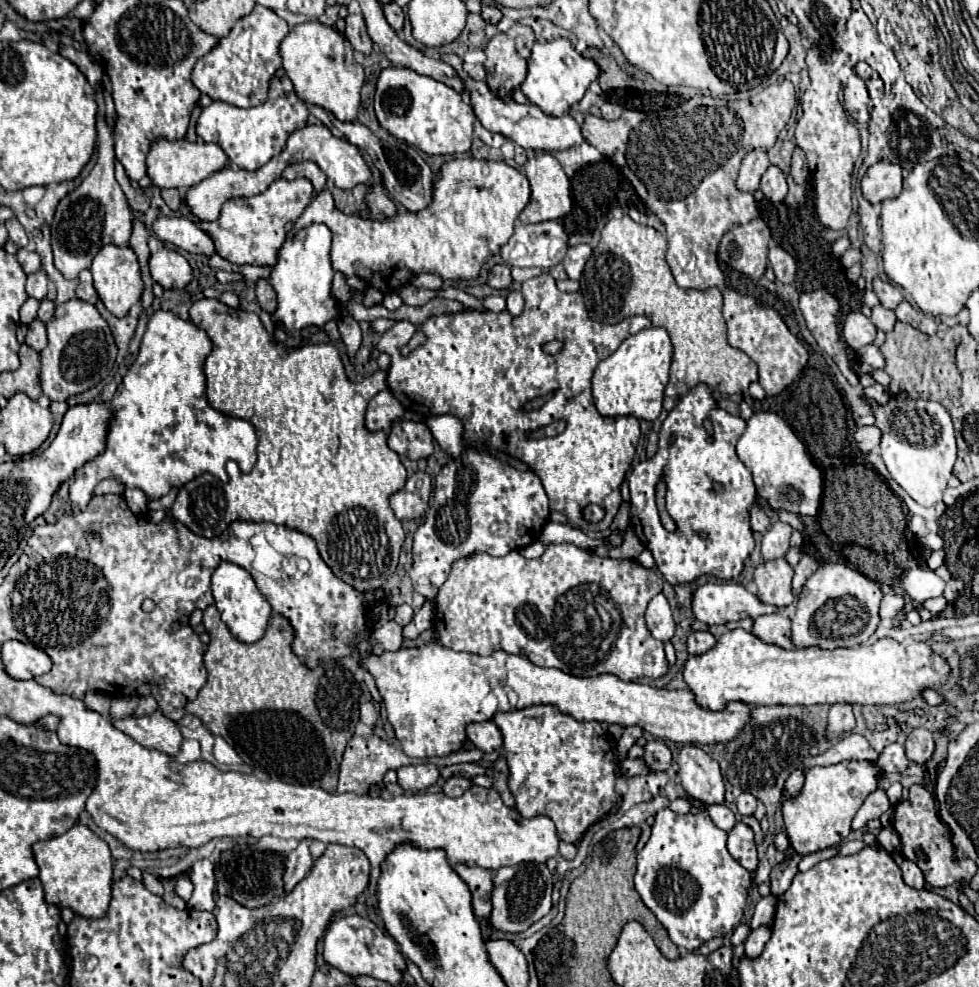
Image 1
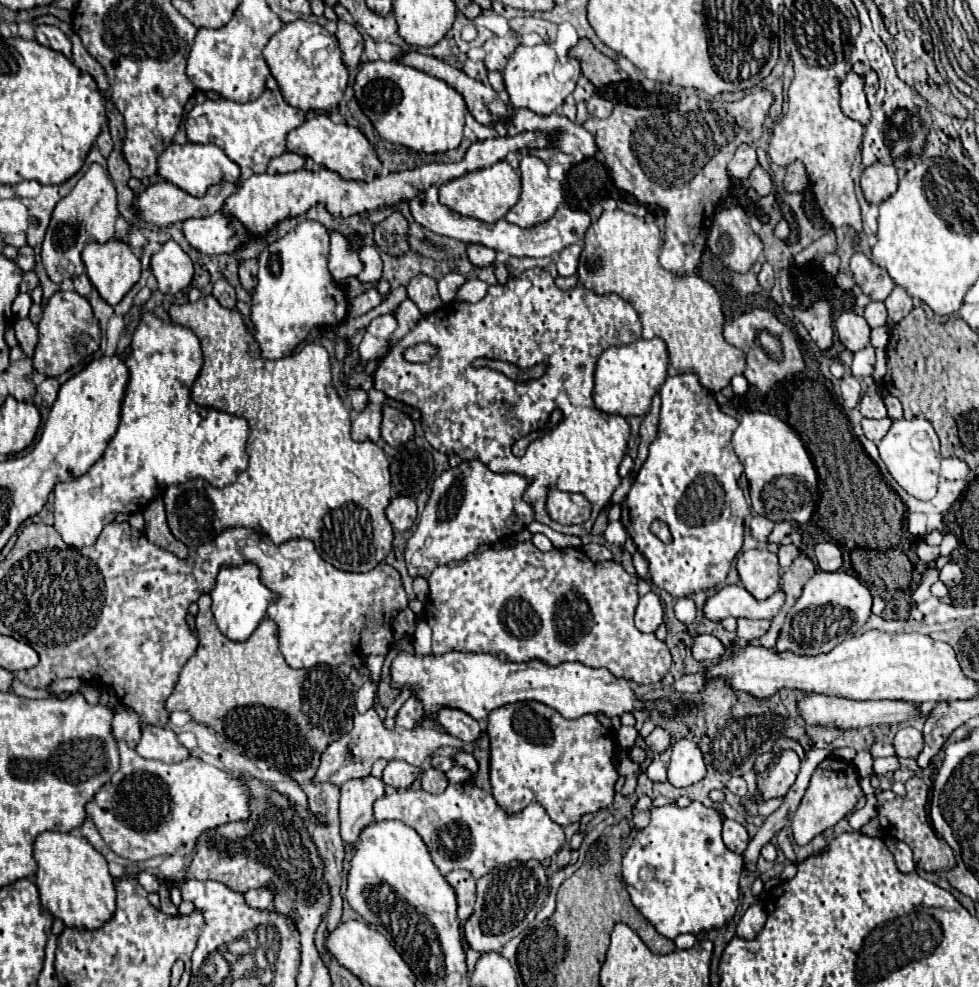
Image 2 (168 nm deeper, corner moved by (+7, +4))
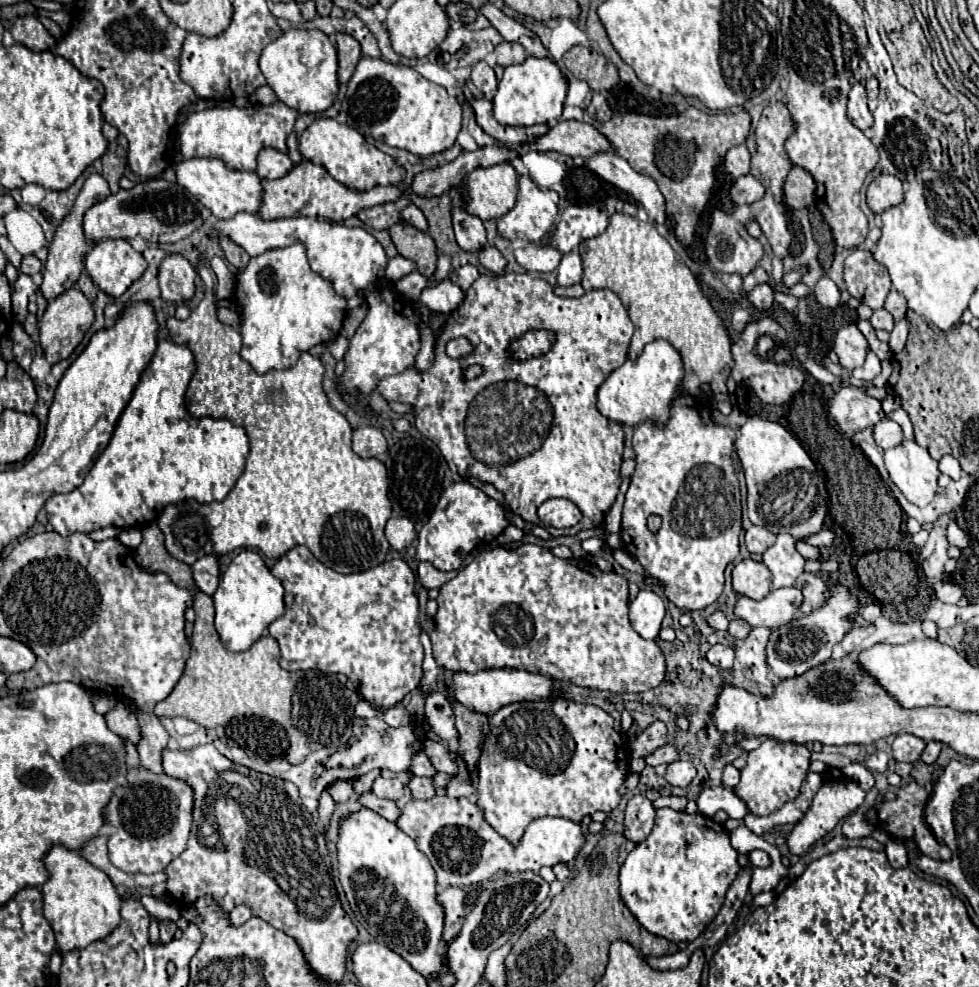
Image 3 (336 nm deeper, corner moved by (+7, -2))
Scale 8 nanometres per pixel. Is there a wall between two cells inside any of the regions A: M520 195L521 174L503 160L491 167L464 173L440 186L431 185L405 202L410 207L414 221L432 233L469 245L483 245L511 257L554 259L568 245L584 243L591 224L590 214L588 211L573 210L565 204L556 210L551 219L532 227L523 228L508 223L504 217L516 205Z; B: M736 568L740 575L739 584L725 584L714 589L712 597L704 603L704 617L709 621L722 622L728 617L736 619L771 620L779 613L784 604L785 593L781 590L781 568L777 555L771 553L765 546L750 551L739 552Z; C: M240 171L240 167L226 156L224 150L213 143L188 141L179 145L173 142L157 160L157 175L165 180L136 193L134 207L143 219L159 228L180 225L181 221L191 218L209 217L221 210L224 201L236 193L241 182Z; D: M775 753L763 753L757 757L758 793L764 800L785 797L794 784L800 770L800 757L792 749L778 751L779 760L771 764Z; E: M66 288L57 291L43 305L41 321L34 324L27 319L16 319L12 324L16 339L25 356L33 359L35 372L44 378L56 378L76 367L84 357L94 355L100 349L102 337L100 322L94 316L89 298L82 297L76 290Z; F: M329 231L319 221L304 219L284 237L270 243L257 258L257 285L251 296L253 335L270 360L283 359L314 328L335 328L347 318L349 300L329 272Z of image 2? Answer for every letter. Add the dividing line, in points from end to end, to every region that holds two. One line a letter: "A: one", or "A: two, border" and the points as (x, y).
A: two, border (439, 186), (438, 199), (450, 209), (484, 222), (495, 222), (503, 218)
B: two, border (740, 582), (757, 599), (764, 599), (777, 589), (780, 590)
C: two, border (164, 180), (196, 196), (201, 196), (215, 183), (238, 183)
D: one
E: two, border (37, 324), (38, 338), (32, 357)
F: one

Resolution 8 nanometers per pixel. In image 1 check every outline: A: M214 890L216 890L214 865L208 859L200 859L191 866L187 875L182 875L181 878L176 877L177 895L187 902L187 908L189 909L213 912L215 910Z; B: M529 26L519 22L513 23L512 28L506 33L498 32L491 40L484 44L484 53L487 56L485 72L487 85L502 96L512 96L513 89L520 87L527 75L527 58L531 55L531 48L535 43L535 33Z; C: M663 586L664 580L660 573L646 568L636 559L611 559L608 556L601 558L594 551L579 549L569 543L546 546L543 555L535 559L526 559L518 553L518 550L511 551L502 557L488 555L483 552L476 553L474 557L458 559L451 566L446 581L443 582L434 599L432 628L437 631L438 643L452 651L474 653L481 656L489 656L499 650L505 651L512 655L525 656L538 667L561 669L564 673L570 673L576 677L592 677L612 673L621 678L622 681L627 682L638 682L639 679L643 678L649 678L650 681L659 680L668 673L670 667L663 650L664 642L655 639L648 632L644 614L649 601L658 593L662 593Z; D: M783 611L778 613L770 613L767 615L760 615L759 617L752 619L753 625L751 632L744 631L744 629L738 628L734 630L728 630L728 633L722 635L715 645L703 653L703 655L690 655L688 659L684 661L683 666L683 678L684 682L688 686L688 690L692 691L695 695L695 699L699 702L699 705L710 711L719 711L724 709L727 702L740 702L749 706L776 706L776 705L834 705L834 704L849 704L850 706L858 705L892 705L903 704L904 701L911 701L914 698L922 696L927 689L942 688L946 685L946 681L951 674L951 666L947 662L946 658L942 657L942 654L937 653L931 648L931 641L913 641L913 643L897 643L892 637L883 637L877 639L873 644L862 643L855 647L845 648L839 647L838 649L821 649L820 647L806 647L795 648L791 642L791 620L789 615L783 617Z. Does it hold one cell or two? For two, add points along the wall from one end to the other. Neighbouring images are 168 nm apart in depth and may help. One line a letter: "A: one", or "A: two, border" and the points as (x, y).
A: two, border (188, 873), (188, 879), (192, 884), (192, 892), (188, 901)
B: one
C: one
D: two, border (750, 632), (760, 640), (770, 644), (776, 644), (779, 647), (788, 649), (796, 648)

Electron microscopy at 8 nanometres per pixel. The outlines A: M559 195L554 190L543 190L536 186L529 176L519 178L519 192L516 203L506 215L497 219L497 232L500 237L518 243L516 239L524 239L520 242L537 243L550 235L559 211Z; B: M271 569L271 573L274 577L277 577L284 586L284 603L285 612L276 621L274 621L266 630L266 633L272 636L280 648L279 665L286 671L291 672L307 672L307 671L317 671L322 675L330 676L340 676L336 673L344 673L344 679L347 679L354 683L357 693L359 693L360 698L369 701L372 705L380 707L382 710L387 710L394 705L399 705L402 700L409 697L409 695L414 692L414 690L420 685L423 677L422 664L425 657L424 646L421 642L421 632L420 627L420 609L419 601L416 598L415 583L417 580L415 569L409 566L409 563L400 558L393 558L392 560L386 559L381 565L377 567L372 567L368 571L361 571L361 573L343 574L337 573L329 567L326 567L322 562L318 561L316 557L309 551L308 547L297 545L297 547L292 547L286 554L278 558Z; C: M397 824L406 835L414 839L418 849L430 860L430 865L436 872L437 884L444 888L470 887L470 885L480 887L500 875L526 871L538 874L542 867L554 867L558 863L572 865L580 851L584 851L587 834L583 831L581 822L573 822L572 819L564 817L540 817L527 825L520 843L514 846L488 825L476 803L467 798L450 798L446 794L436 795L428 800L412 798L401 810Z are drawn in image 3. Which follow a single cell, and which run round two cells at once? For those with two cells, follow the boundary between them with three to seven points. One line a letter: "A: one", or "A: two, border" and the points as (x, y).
A: one
B: one
C: one

